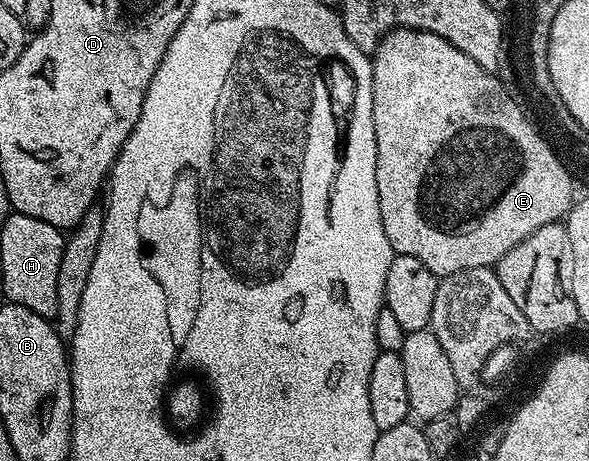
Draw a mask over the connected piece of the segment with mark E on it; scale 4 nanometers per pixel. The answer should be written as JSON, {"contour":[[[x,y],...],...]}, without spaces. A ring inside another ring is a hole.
{"contour":[[[396,27],[383,36],[379,46],[373,52],[371,60],[373,69],[373,125],[377,141],[377,197],[381,209],[381,225],[385,229],[385,237],[389,237],[389,245],[396,255],[417,257],[429,273],[437,277],[461,273],[461,269],[477,269],[478,267],[494,268],[496,263],[513,249],[525,237],[537,233],[541,225],[560,222],[573,206],[571,199],[571,181],[561,177],[564,164],[561,156],[544,138],[540,128],[533,122],[530,114],[519,108],[519,103],[503,88],[498,74],[486,71],[473,57],[461,53],[457,45],[445,41],[445,37],[437,37],[437,33],[414,31],[408,27]]]}

